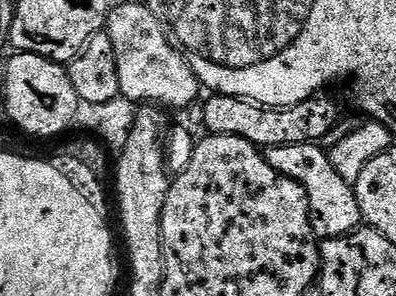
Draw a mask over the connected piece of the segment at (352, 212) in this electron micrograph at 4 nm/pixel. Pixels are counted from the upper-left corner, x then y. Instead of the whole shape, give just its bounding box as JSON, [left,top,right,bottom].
[265,144,361,238]

